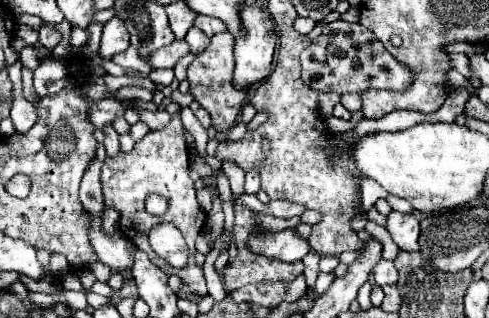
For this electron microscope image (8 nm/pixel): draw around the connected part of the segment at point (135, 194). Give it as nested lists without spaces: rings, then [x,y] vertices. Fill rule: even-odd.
[[[178,116],[172,118],[172,122],[156,132],[148,132],[140,142],[136,142],[134,150],[128,154],[118,154],[114,158],[106,158],[104,166],[102,166],[102,196],[104,196],[104,206],[106,208],[114,208],[120,214],[120,230],[122,234],[132,240],[142,252],[148,254],[148,258],[162,268],[168,276],[178,276],[184,284],[190,286],[190,292],[196,296],[206,296],[206,282],[204,282],[204,274],[202,268],[198,268],[198,264],[194,262],[194,240],[200,234],[202,226],[206,224],[206,212],[200,208],[198,200],[196,200],[196,192],[194,192],[194,182],[189,175],[189,150],[182,136],[182,120]],[[158,194],[162,198],[168,200],[168,210],[162,216],[152,216],[144,210],[144,202],[148,196]],[[160,222],[170,222],[176,228],[180,228],[180,232],[186,238],[186,244],[190,248],[190,260],[186,264],[186,268],[176,270],[172,266],[168,266],[162,258],[158,258],[154,254],[154,250],[148,244],[148,232],[152,226],[160,224]]]

